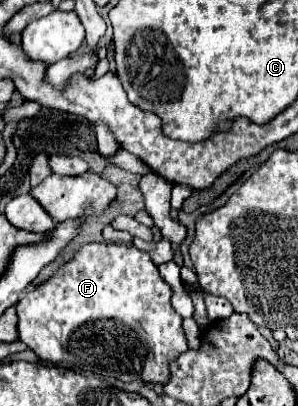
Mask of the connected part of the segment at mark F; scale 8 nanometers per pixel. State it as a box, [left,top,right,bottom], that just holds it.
[17,242,187,384]

